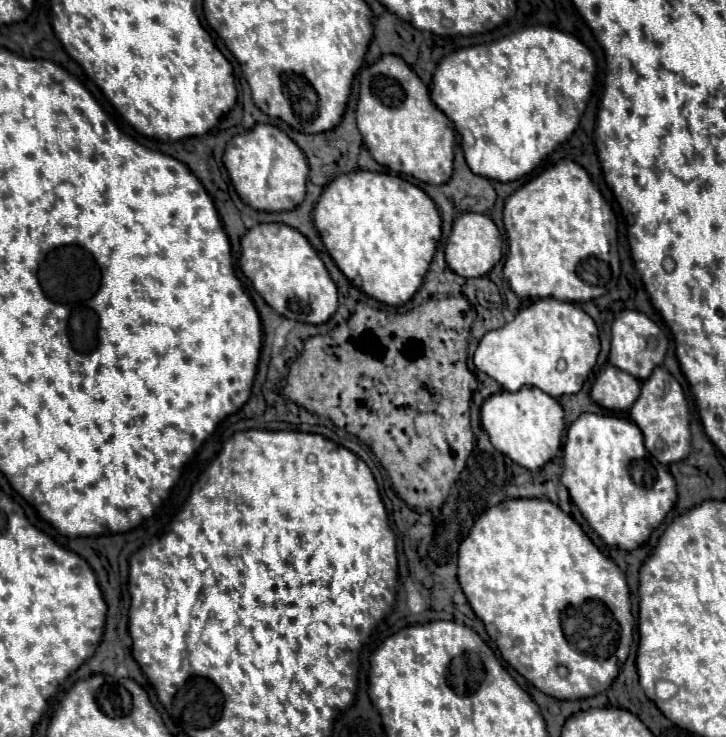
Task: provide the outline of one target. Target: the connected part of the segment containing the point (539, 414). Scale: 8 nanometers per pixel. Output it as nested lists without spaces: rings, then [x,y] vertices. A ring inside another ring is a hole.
[[[522,386],[518,392],[502,390],[482,404],[482,428],[488,432],[496,450],[510,456],[528,470],[538,470],[554,460],[562,446],[564,410],[556,398],[536,386]]]

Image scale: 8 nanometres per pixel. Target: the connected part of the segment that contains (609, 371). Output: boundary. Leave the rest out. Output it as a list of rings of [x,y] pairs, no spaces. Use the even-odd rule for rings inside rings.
[[[606,364],[592,384],[592,400],[608,410],[628,410],[640,394],[640,382],[628,372]]]

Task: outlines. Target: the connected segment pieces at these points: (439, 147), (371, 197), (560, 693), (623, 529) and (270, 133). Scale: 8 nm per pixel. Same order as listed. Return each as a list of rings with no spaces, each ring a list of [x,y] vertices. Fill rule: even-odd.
[[[384,54],[374,64],[360,70],[356,122],[366,148],[378,164],[436,186],[450,180],[454,124],[430,102],[428,88],[400,56]]]
[[[368,170],[340,174],[328,186],[324,186],[314,206],[314,224],[326,250],[330,252],[338,268],[344,272],[344,276],[368,296],[390,306],[406,304],[420,288],[430,260],[436,252],[436,242],[442,234],[438,208],[424,190],[396,174]]]
[[[512,498],[512,500],[504,500],[504,502],[488,508],[474,522],[470,534],[464,538],[464,542],[458,548],[458,580],[460,580],[460,586],[468,598],[474,614],[484,622],[490,638],[500,648],[504,660],[514,670],[518,670],[528,682],[532,682],[538,690],[546,692],[548,696],[560,698],[560,700],[578,700],[578,698],[588,698],[588,696],[596,696],[596,694],[604,692],[612,684],[612,680],[618,676],[618,670],[620,670],[620,660],[616,656],[618,644],[630,650],[632,628],[634,628],[634,618],[630,614],[630,592],[628,592],[626,578],[624,578],[622,570],[616,566],[616,562],[608,556],[604,556],[594,546],[594,542],[584,534],[580,524],[570,514],[566,514],[560,506],[556,506],[554,502],[544,500],[544,498]],[[558,664],[568,666],[570,674],[566,678],[558,676],[558,672],[556,672]]]
[[[582,414],[566,432],[564,444],[564,472],[562,484],[568,488],[572,502],[580,508],[592,530],[606,542],[624,550],[642,546],[652,530],[660,526],[666,514],[676,502],[676,482],[668,468],[660,464],[646,448],[640,428],[628,418],[604,416],[604,414]]]
[[[256,124],[248,134],[234,136],[224,152],[224,166],[240,198],[256,210],[294,210],[306,194],[308,162],[290,136],[272,124]]]

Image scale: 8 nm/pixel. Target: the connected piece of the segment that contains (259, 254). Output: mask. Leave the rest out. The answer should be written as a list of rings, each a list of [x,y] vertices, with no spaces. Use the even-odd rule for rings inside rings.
[[[258,224],[242,236],[240,268],[258,294],[282,316],[308,324],[326,322],[338,308],[338,290],[304,234],[286,224]]]

